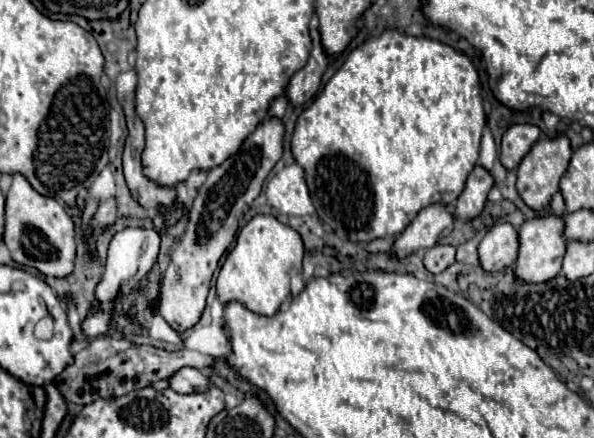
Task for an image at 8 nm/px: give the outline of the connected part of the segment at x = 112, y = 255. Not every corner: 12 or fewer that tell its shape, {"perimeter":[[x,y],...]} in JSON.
{"perimeter":[[152,229],[118,231],[96,287],[98,313],[82,329],[106,333],[112,299],[156,263],[160,237]]}

